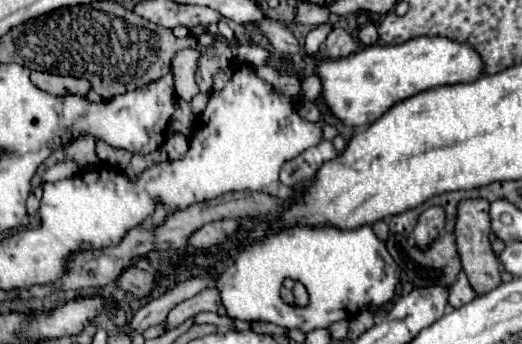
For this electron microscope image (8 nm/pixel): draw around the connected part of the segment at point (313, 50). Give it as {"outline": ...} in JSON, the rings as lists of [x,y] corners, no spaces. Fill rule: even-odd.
{"outline":[[[326,22],[326,24],[314,28],[314,30],[306,36],[304,50],[306,50],[306,54],[308,54],[310,58],[318,58],[318,48],[320,48],[320,44],[326,40],[326,36],[330,34],[330,30],[332,30],[332,24]]]}

